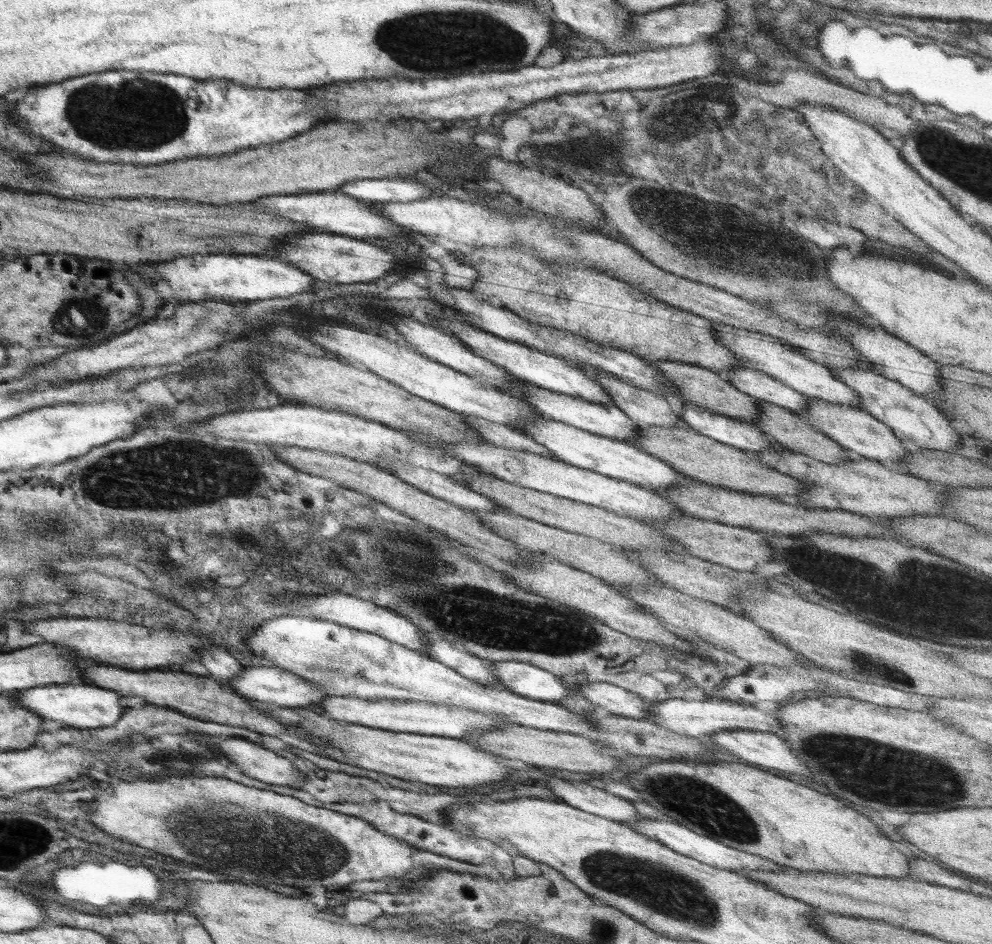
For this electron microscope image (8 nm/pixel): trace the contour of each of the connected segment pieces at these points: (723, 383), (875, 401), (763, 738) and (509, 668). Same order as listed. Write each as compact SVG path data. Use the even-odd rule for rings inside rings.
M662 360L654 361L652 367L658 367L666 375L666 379L672 381L675 388L679 389L679 394L683 394L683 401L690 405L698 405L721 416L740 419L744 422L755 423L757 419L761 418L759 400L736 389L726 379L722 379L722 376L716 371L693 364Z
M828 366L828 369L836 379L840 379L843 384L850 386L859 394L861 399L857 408L887 424L898 438L914 440L919 450L935 449L952 452L954 446L960 444L960 433L950 425L951 419L944 416L925 396L917 395L905 385L898 384L898 381L890 380L889 377L882 376L881 373L871 369L831 366Z
M730 728L710 734L712 742L721 752L732 752L750 764L778 768L784 772L808 774L806 764L792 754L792 747L786 739L771 732Z
M514 660L492 663L496 677L513 693L543 701L559 701L570 694L566 680L560 680L560 676L552 676L538 666Z

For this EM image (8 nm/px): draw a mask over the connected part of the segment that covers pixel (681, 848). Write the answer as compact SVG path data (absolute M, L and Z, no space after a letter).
M644 818L644 820L638 820L638 822L620 822L626 824L626 827L634 829L634 831L644 834L652 839L658 840L678 853L684 854L684 856L690 856L690 858L702 861L703 864L709 866L715 866L715 868L727 869L740 873L741 871L755 871L760 873L782 873L783 871L790 870L788 867L778 864L778 861L774 862L762 855L750 854L748 852L740 851L735 848L730 848L728 845L722 844L716 841L715 838L708 838L708 836L700 836L680 824L672 824L672 822L666 822L666 820L650 820L650 818Z

